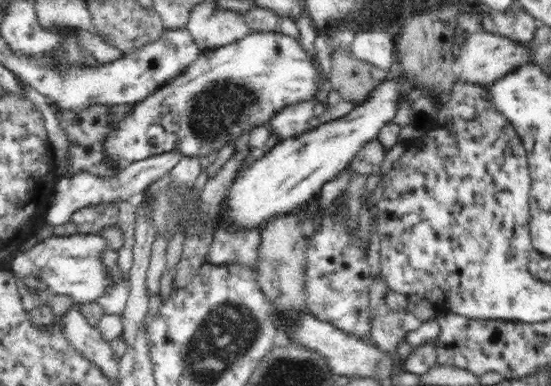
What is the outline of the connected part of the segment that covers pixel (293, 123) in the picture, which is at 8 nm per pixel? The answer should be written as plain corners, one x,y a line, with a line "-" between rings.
312,99
291,104
279,110
266,125
271,133
279,136
280,140
304,134
310,128
308,122
314,116
314,106
316,104

